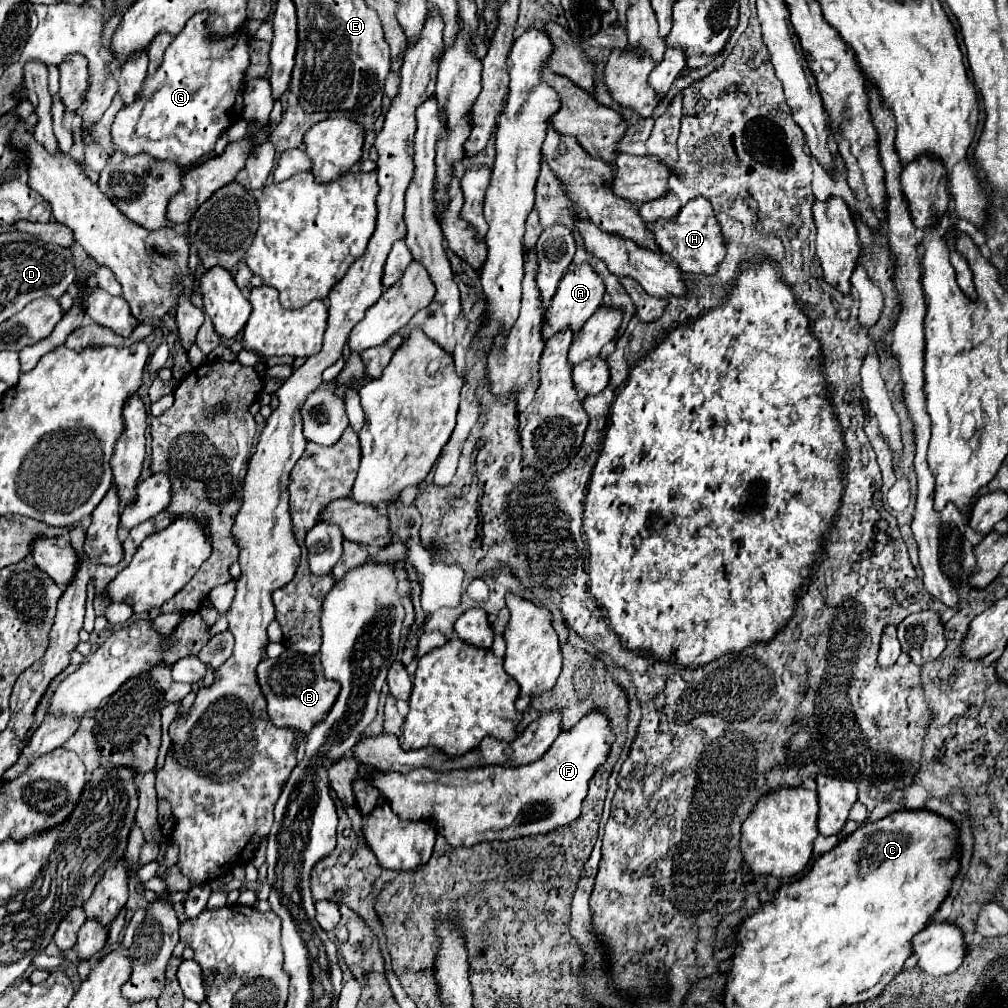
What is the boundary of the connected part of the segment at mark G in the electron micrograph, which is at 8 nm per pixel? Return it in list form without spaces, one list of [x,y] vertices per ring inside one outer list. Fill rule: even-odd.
[[[207,12],[189,18],[185,30],[165,50],[161,68],[147,76],[139,98],[117,112],[111,126],[113,150],[127,156],[149,154],[183,168],[195,164],[215,148],[215,140],[243,112],[243,72],[249,66],[249,36],[239,30],[229,38],[213,40],[205,28]]]

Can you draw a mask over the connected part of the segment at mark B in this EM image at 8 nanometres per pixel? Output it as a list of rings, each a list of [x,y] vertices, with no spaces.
[[[289,648],[279,658],[263,658],[257,666],[257,676],[263,696],[267,698],[267,714],[271,722],[277,728],[293,726],[303,734],[307,734],[311,726],[329,712],[339,694],[339,684],[323,678],[323,668],[313,656]]]

